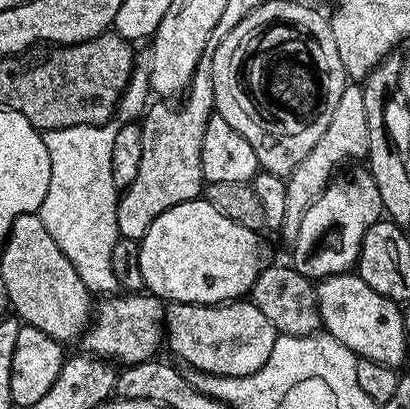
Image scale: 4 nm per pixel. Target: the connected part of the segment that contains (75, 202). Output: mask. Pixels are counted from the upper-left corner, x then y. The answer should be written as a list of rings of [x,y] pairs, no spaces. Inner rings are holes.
[[[135,67],[128,86],[122,92],[115,118],[106,124],[85,124],[84,126],[66,127],[43,133],[43,140],[49,154],[49,186],[44,202],[39,208],[39,216],[48,229],[48,234],[55,239],[65,257],[76,267],[81,281],[87,289],[99,296],[115,295],[119,290],[119,280],[112,269],[112,251],[120,239],[119,227],[116,226],[116,210],[120,190],[112,179],[113,140],[124,124],[137,123],[145,115],[152,96],[150,71],[147,67]]]

